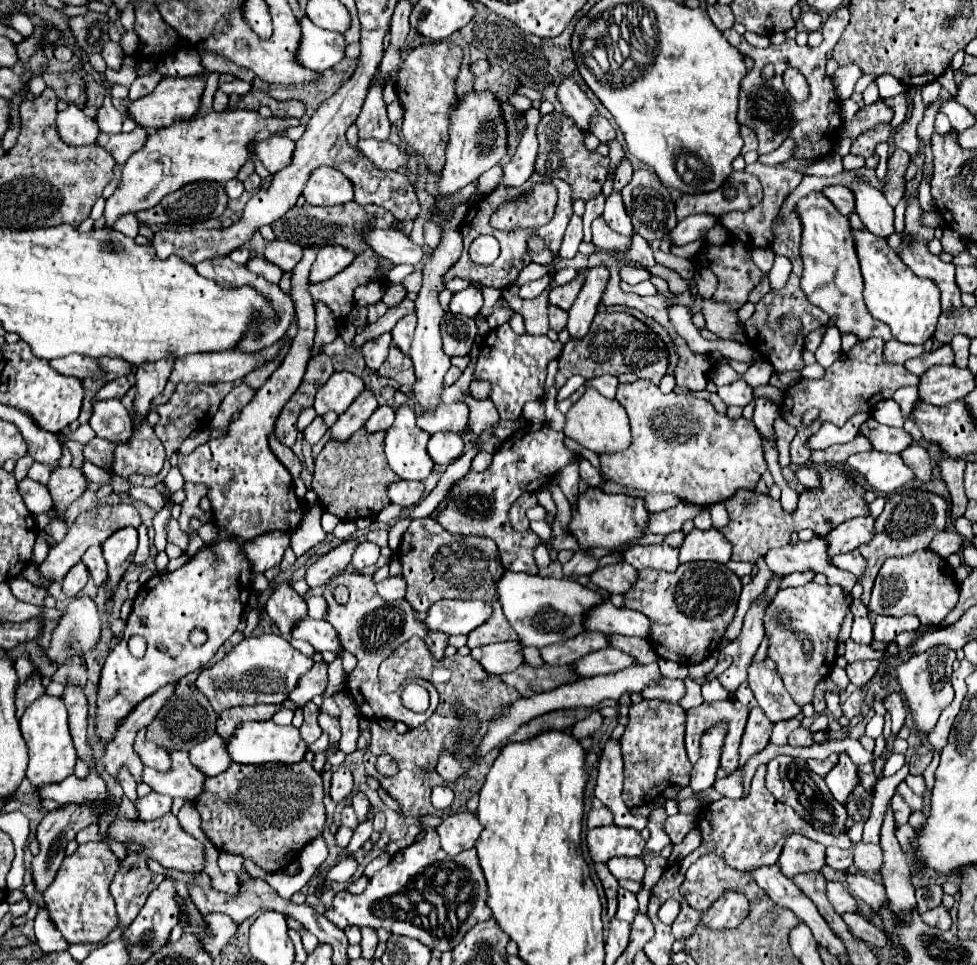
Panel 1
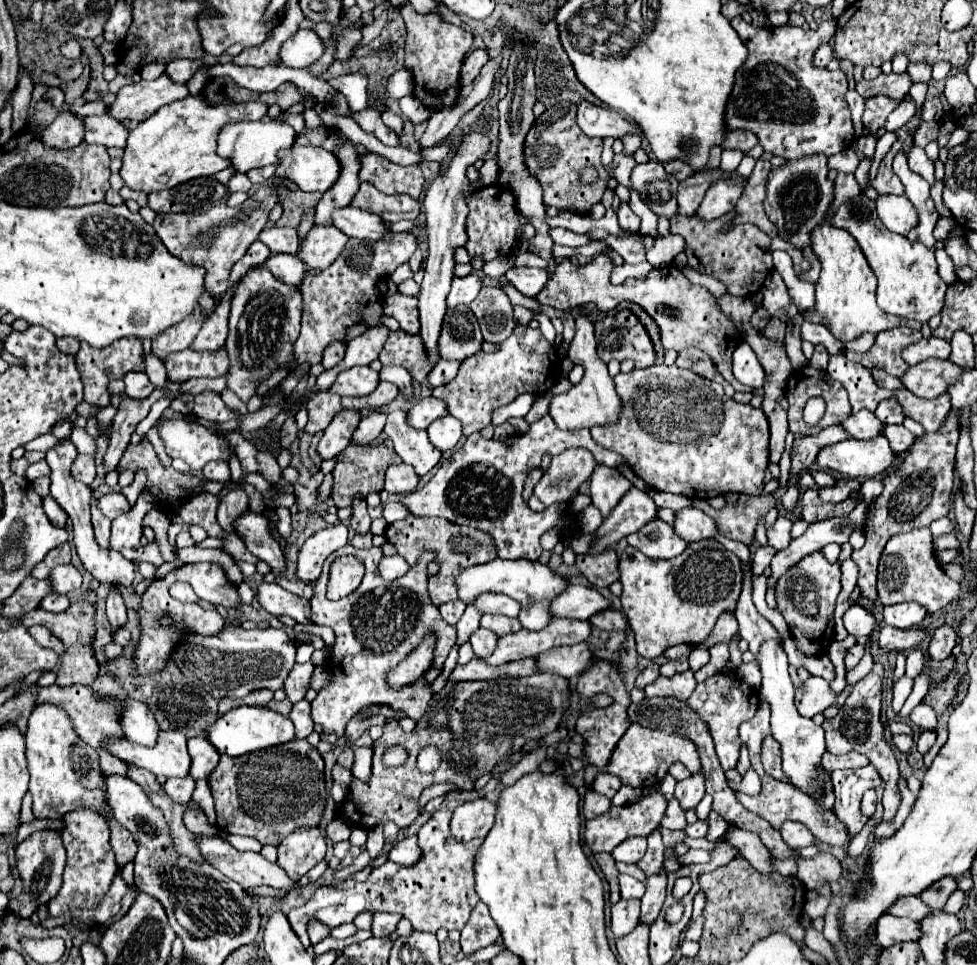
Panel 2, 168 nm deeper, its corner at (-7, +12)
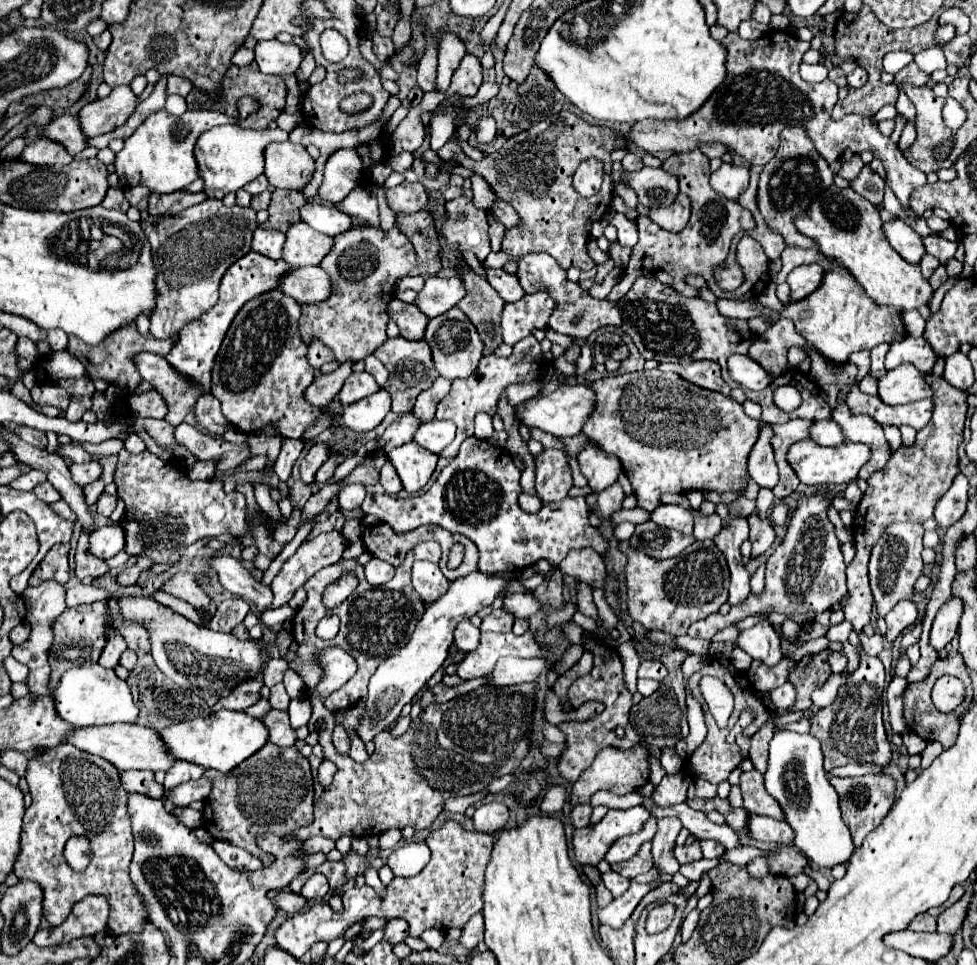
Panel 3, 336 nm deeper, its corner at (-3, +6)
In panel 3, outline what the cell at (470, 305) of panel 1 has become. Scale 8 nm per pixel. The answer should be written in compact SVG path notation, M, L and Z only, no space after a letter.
M431 276L417 296L417 306L427 318L435 318L455 308L465 294L467 290L459 276L453 276L453 278Z

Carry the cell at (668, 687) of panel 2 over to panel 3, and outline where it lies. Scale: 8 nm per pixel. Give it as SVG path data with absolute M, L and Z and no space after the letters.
M639 680L637 682L637 690L643 694L643 696L651 696L655 690L659 690L663 686L661 680Z

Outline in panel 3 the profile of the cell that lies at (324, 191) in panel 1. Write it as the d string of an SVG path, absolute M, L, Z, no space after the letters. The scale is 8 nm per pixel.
M287 142L269 144L265 150L265 176L269 184L285 190L303 190L315 172L315 160L305 146Z

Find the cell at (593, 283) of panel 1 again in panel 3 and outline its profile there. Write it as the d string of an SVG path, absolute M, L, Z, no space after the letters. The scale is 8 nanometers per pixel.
M583 382L577 386L563 386L557 388L555 392L539 398L531 398L525 404L515 406L517 418L527 424L529 428L541 428L543 432L549 432L553 436L577 436L583 428L583 424L591 418L595 412L595 390L591 382Z

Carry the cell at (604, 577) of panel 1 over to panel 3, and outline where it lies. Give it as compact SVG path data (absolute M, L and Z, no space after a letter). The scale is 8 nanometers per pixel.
M593 548L571 550L567 558L561 560L559 570L591 588L603 588L607 578L607 564Z

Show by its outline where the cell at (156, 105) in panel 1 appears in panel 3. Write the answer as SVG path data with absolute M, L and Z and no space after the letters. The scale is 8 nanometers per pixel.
M117 86L103 100L93 100L79 112L79 122L87 138L95 138L105 132L113 132L123 126L137 108L137 94L129 86Z

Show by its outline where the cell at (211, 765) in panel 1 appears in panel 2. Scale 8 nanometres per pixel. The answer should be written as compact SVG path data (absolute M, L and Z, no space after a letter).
M195 736L187 740L189 756L191 756L191 778L207 778L219 762L219 752L207 742L205 736Z

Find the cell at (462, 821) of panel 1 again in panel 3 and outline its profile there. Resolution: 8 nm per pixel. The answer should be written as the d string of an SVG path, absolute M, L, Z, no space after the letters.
M497 800L481 804L471 818L473 828L477 832L491 832L491 834L503 830L507 820L509 820L509 808Z

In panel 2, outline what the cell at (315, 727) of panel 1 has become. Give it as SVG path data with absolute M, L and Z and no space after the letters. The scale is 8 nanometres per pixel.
M301 700L293 704L289 712L291 722L295 724L295 738L307 738L313 732L313 718L311 718L311 704L307 700Z

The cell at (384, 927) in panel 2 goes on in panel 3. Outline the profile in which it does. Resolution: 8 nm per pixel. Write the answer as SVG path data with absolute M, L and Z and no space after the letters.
M393 918L393 920L387 920L387 926L385 926L385 940L389 944L397 944L397 942L403 942L409 934L409 928L407 928L407 922L405 920L399 920L399 918Z

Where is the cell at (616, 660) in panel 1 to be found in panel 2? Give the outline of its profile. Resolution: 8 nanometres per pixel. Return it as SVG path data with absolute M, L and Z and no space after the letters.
M583 644L575 646L563 646L555 650L547 650L547 654L535 656L535 662L539 662L537 672L549 672L549 674L559 674L563 678L573 678L579 676L591 662L593 650Z

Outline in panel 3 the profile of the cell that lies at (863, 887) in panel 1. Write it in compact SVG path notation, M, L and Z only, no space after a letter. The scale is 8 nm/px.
M927 912L915 916L915 918L909 922L909 930L913 930L913 932L919 932L919 930L921 930L921 932L935 932L935 926L937 926L935 918L929 916Z

